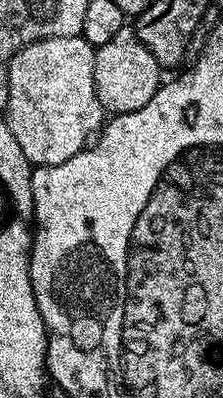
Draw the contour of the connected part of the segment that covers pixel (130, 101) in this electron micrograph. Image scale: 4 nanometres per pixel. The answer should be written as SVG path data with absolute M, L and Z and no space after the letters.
M125 26L117 30L114 38L109 38L105 46L95 49L95 65L93 66L93 82L97 90L97 98L101 102L104 113L118 114L136 112L157 94L161 83L161 69L157 58L145 50L141 38L137 38L134 27Z

